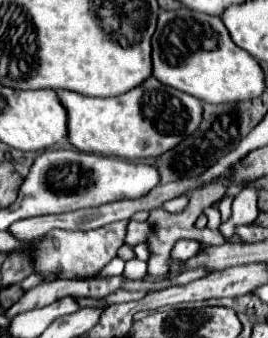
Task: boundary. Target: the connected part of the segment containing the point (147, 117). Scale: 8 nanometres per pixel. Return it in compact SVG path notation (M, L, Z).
M155 77L141 83L127 95L119 97L85 97L73 91L57 91L69 115L69 141L83 153L119 157L119 159L149 159L175 149L183 139L191 137L201 123L203 103L173 87L159 83Z

